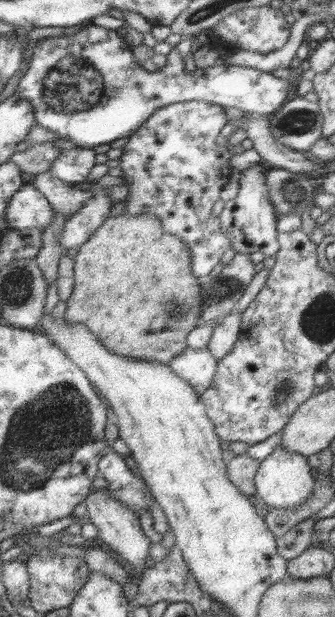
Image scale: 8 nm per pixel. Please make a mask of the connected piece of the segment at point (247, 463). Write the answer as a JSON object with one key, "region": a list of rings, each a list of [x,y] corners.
{"region":[[[247,453],[229,457],[226,461],[230,482],[246,498],[257,496],[254,482],[261,462],[248,456]]]}

